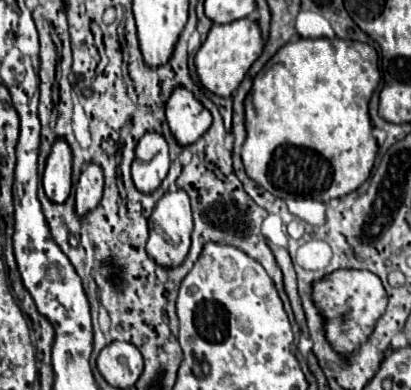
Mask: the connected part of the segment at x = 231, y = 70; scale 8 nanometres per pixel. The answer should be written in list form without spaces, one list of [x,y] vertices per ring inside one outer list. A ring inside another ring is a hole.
[[[240,19],[240,21],[228,23],[228,25],[212,25],[206,41],[202,43],[202,47],[198,49],[198,53],[194,57],[194,65],[196,65],[196,73],[200,77],[200,83],[218,97],[230,97],[242,83],[250,65],[262,53],[262,47],[264,47],[264,43],[262,43],[260,27],[256,21]]]

